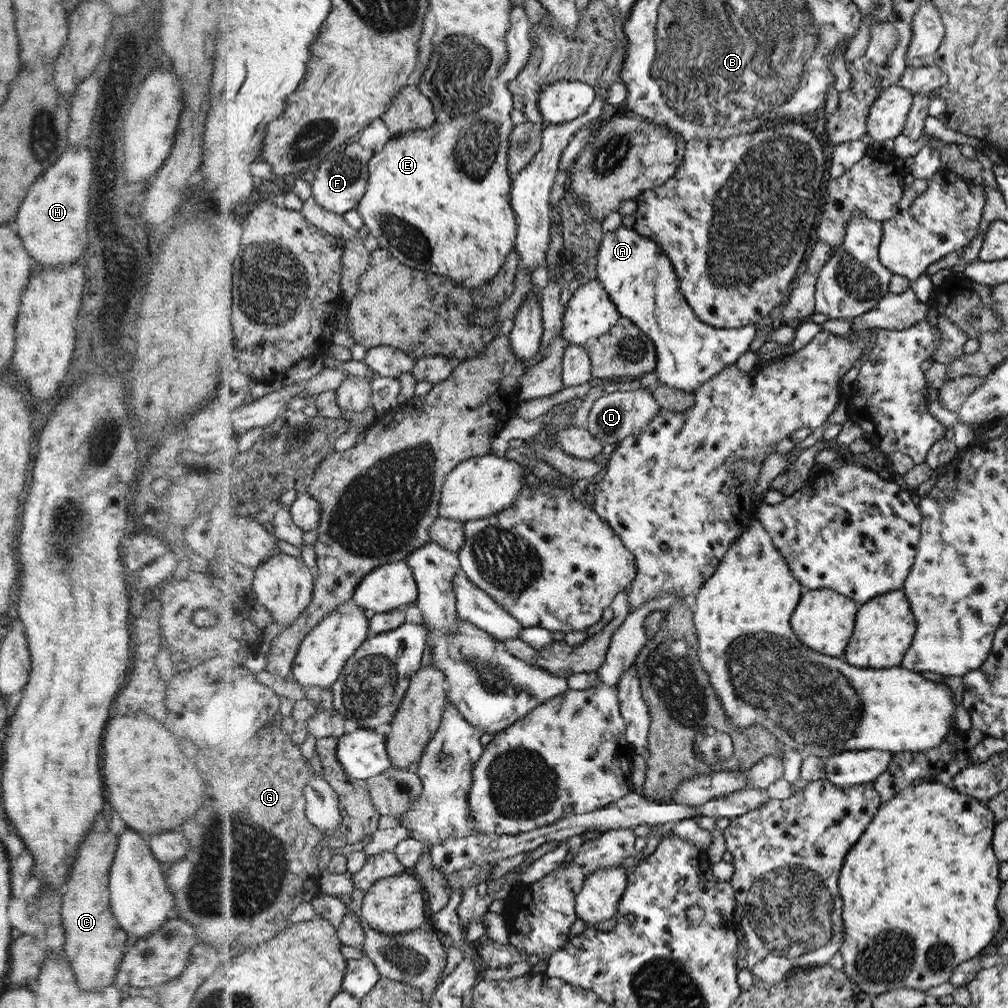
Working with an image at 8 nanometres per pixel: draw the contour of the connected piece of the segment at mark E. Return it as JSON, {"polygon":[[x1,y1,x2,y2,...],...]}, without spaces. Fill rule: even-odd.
{"polygon":[[514,5,512,17,512,26,509,28,509,35,506,36,506,44,509,50,507,51,505,63,501,66,501,70,498,71,497,78,493,80,491,101,488,103,488,106,470,114,466,114,466,116,464,116,464,114,454,115,454,117,450,117,450,119,446,120,440,118,438,122,428,130,413,130,402,136,390,138,388,143,384,146,383,151,376,152,370,160,371,177,369,180,369,188,360,207,357,209,364,218,365,233,374,236,374,238,378,240,380,247,392,252,400,262,420,271,449,276,460,285,465,285,470,289,479,288,496,276,497,273,501,271,502,265,504,265,505,261,508,259,514,242,517,242,517,218,514,218,514,212,512,212,512,208,510,208,510,176,508,176,509,144,510,136,513,132,512,120,510,120,513,93,509,88,509,84,512,82,512,78,516,78,521,70,528,66,534,44,532,43,531,22,526,9]]}

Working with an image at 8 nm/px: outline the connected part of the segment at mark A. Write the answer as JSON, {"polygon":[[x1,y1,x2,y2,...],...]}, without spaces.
{"polygon":[[623,225,616,231,604,233,597,255,597,279,600,280,609,296,616,303,621,316,628,318,642,330,642,333,652,338,657,349,657,374,658,382,670,388,685,390,690,393,697,390,704,383,717,376,726,367,734,366,744,352,749,350,752,340,756,337,756,326,749,325,738,329,713,328,705,324,693,311,693,307,685,299,680,289,674,264,670,261,669,254,661,245,649,236,642,237,638,230,626,228]]}

